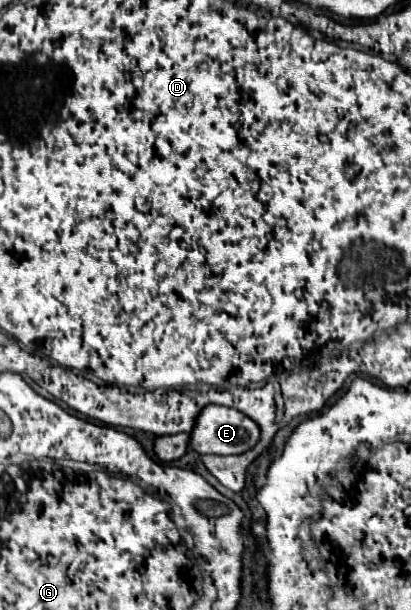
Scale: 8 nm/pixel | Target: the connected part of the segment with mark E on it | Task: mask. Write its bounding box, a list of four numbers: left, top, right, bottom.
[190,405,260,455]

